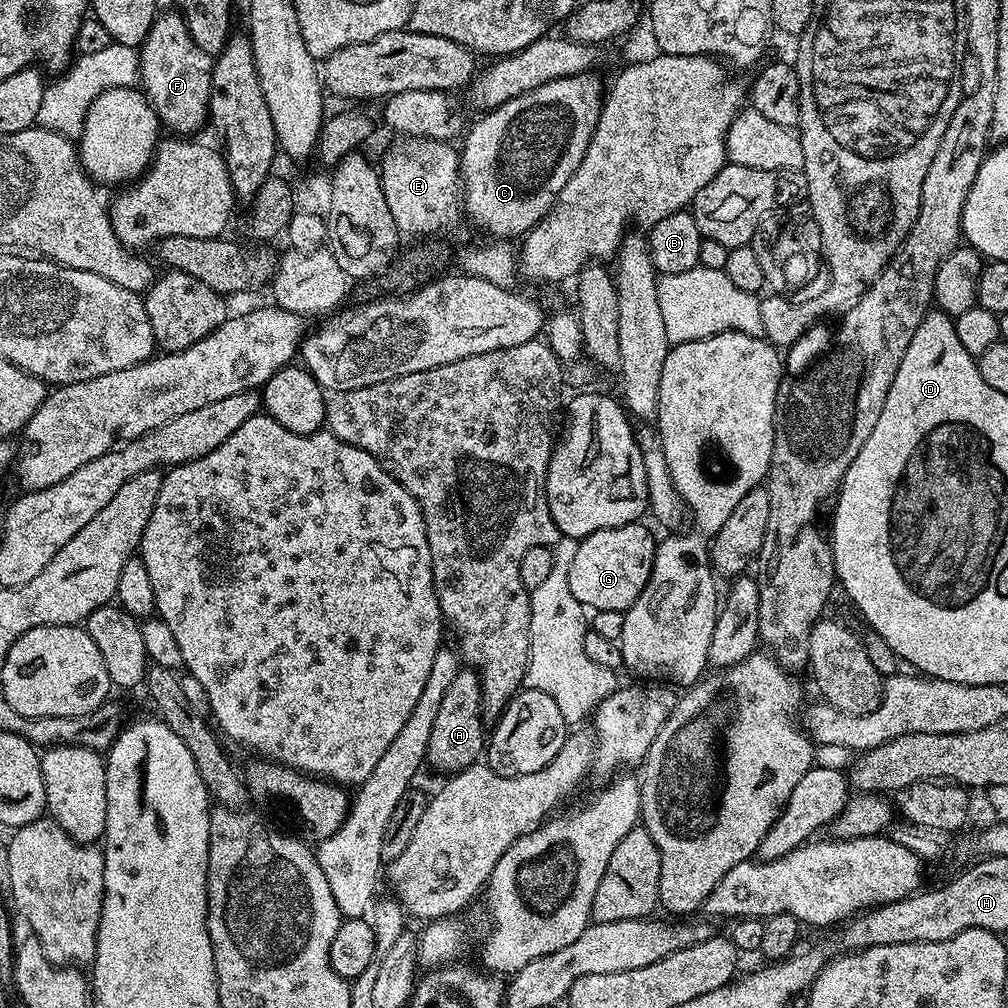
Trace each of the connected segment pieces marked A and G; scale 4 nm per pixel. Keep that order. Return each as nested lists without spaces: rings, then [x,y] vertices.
[[[462,670],[454,678],[450,690],[446,690],[442,698],[442,706],[438,709],[438,715],[434,718],[434,730],[430,730],[430,742],[426,757],[427,767],[437,768],[443,774],[455,774],[470,765],[477,763],[486,752],[486,721],[480,707],[480,678],[475,671]]]
[[[644,522],[614,526],[583,537],[578,543],[578,554],[574,554],[574,562],[570,562],[570,594],[588,610],[627,612],[650,578],[657,543],[657,537],[652,537]]]

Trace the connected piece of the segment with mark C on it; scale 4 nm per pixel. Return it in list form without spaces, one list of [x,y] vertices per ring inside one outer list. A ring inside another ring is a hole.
[[[587,71],[576,76],[556,77],[485,111],[485,116],[467,129],[464,148],[459,149],[462,208],[467,219],[469,216],[482,231],[489,232],[489,237],[523,237],[551,210],[562,194],[562,186],[570,182],[570,174],[578,170],[600,117],[602,88],[600,92],[600,80],[592,75]]]

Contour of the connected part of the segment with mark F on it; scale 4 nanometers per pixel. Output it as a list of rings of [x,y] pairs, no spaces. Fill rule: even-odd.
[[[164,10],[157,15],[156,21],[150,26],[148,36],[144,39],[139,49],[139,83],[142,91],[147,96],[149,103],[161,125],[165,129],[169,128],[169,133],[180,138],[188,138],[199,130],[203,124],[209,123],[208,103],[212,93],[212,61],[213,57],[206,54],[194,43],[194,38],[190,38],[190,30],[186,28],[186,22],[175,10]]]

